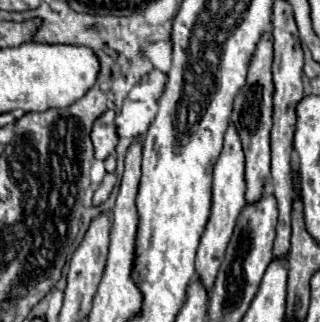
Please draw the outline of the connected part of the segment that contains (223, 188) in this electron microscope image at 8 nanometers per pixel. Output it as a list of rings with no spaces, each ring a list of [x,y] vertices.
[[[234,124],[228,126],[226,136],[224,136],[224,148],[220,152],[218,162],[214,164],[214,178],[212,178],[212,210],[208,224],[204,228],[204,234],[200,238],[198,254],[196,254],[196,274],[200,280],[204,280],[204,286],[210,290],[214,284],[214,278],[218,274],[218,268],[224,260],[224,252],[228,246],[228,240],[232,236],[232,228],[236,226],[236,216],[240,214],[240,208],[244,208],[246,198],[246,180],[244,180],[244,170],[246,170],[246,160],[244,160],[244,150],[238,138],[238,132]]]

